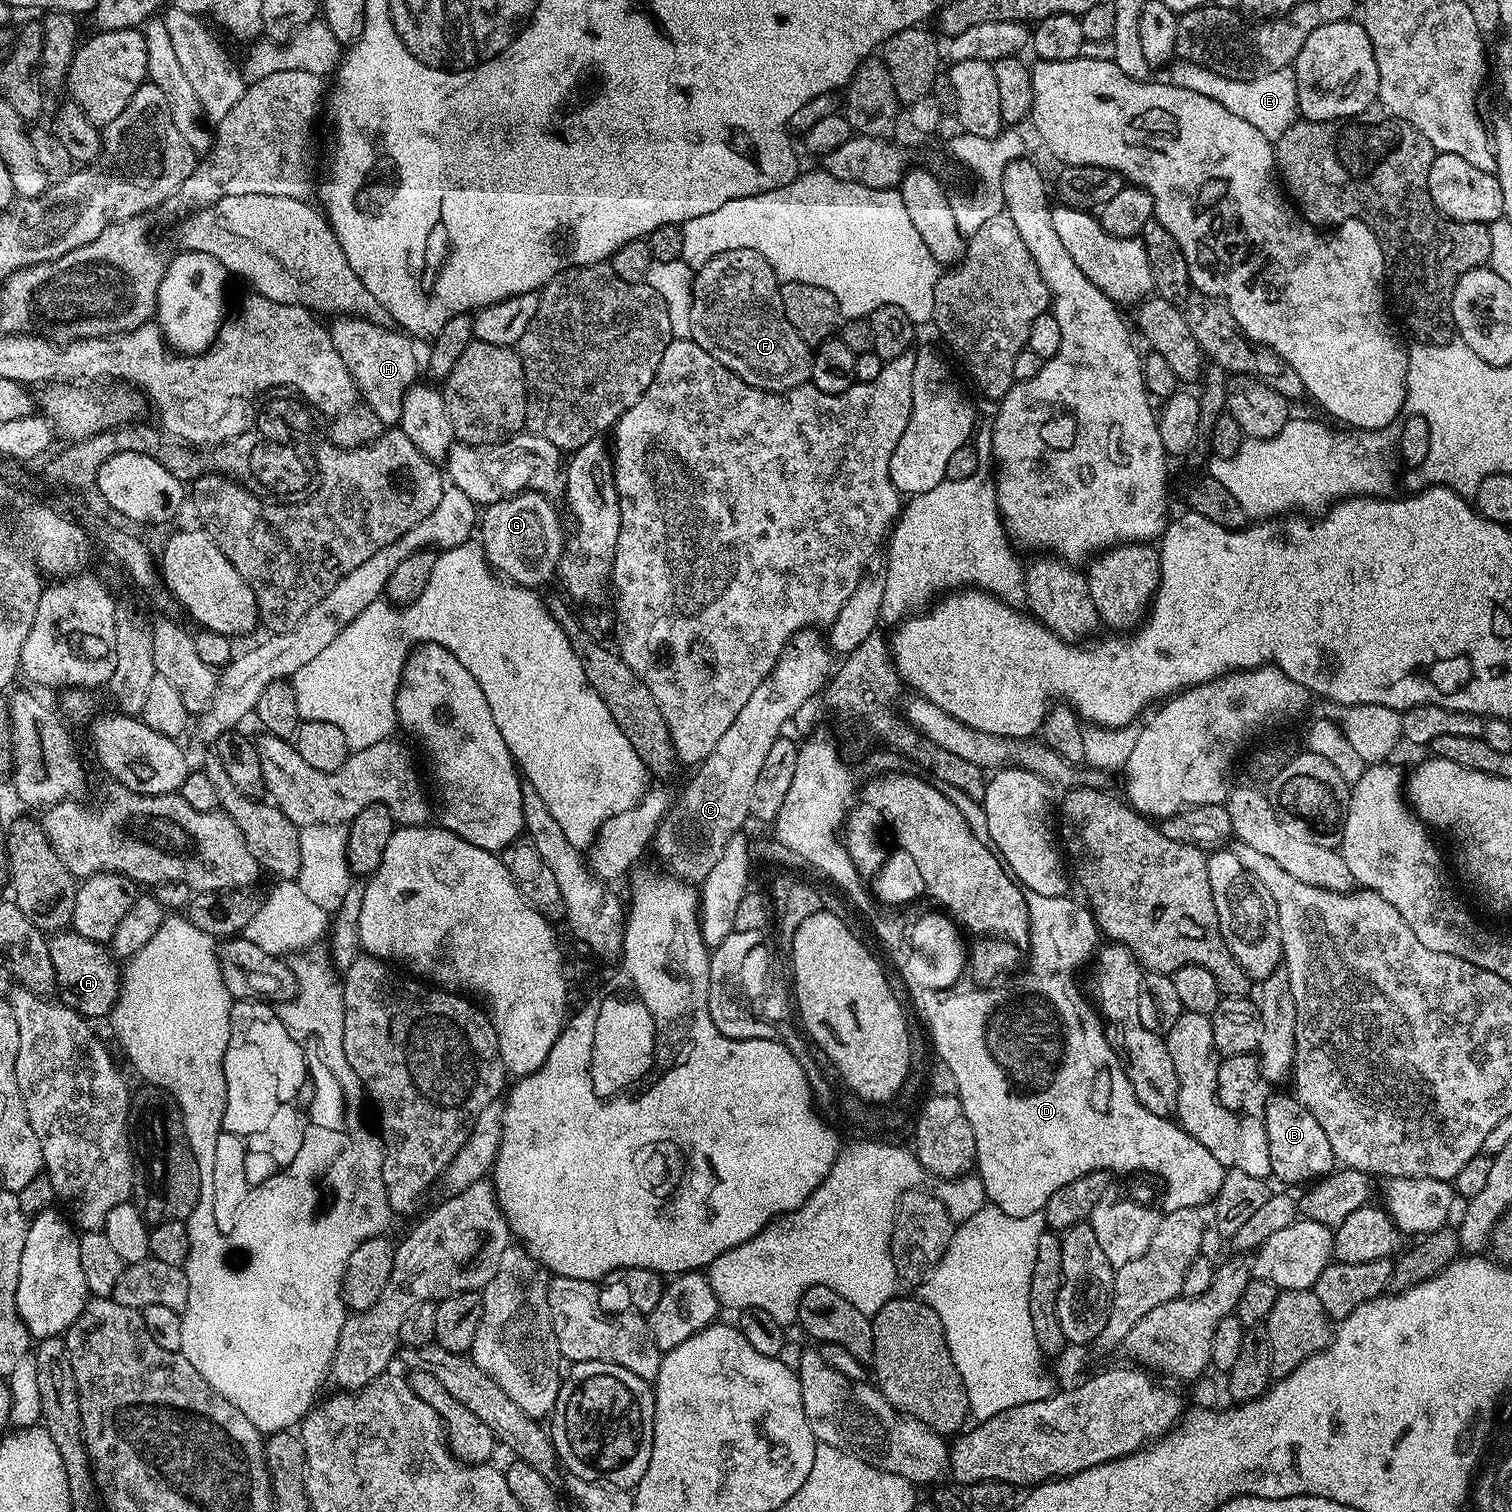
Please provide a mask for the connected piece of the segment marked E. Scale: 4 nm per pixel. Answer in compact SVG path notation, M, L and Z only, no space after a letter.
M1177 59L1171 65L1170 82L1182 90L1194 90L1194 94L1204 94L1214 102L1222 102L1230 114L1238 114L1238 118L1246 118L1254 130L1258 130L1268 140L1275 142L1290 125L1298 119L1298 90L1296 89L1296 74L1291 67L1279 68L1273 72L1265 71L1262 76L1236 80L1232 76L1220 76L1199 62Z

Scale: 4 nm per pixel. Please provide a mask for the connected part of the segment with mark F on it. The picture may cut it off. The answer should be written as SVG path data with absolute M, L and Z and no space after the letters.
M726 250L694 273L691 340L710 358L718 358L742 382L767 392L785 392L811 381L813 349L790 326L782 310L781 281L764 255Z

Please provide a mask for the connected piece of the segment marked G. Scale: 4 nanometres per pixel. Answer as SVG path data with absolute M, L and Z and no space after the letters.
M519 492L505 500L499 500L487 505L478 520L478 540L484 549L484 559L488 561L489 568L497 576L522 588L539 589L548 579L557 575L560 567L560 556L566 547L566 535L560 525L560 516L551 499L543 496L541 492Z

